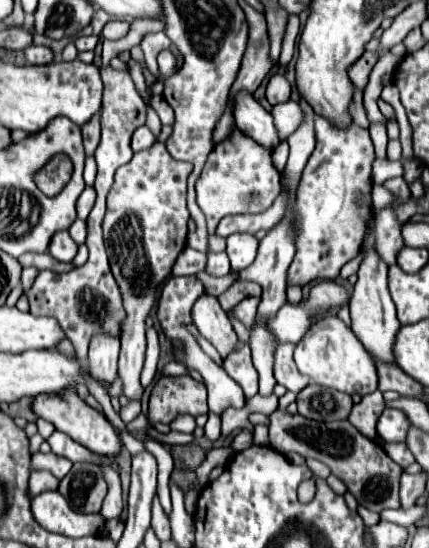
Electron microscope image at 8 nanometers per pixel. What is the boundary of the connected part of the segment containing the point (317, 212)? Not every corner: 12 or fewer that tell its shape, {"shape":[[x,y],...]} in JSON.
{"shape":[[316,115],[288,283],[336,279],[358,255],[374,147]]}

